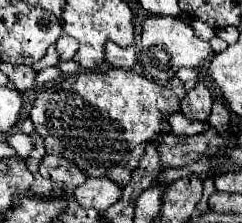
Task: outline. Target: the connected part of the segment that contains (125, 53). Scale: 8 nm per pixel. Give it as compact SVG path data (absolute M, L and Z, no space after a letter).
M107 42L107 48L105 48L105 62L113 68L133 68L135 62L133 62L133 56L137 56L135 48L119 48L117 44L111 44Z

